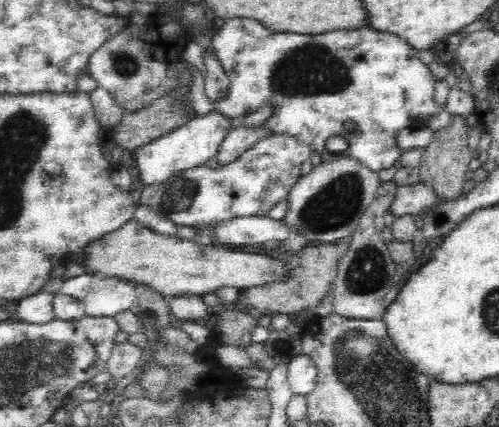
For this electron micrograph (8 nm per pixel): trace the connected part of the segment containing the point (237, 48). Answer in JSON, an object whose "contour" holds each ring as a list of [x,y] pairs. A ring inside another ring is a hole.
{"contour":[[[229,18],[224,20],[224,24],[212,32],[212,46],[216,53],[215,60],[222,63],[222,67],[228,74],[229,87],[225,97],[215,100],[212,104],[210,113],[220,114],[225,118],[232,119],[242,116],[244,112],[256,112],[263,106],[272,106],[272,116],[264,122],[270,129],[270,134],[280,133],[293,136],[299,141],[309,144],[312,151],[321,154],[324,161],[331,161],[338,157],[354,157],[362,161],[366,167],[374,170],[386,170],[394,165],[399,165],[398,160],[401,155],[401,149],[396,143],[396,134],[404,128],[416,128],[416,120],[425,120],[425,117],[437,116],[437,113],[445,113],[444,108],[436,102],[436,90],[434,83],[437,82],[428,69],[428,65],[418,58],[418,51],[410,46],[405,40],[392,34],[391,32],[382,32],[370,26],[360,28],[360,30],[348,30],[348,32],[332,32],[332,34],[320,34],[320,36],[302,36],[302,34],[292,34],[292,32],[272,32],[271,29],[262,26],[258,20],[248,20],[248,18]]]}

